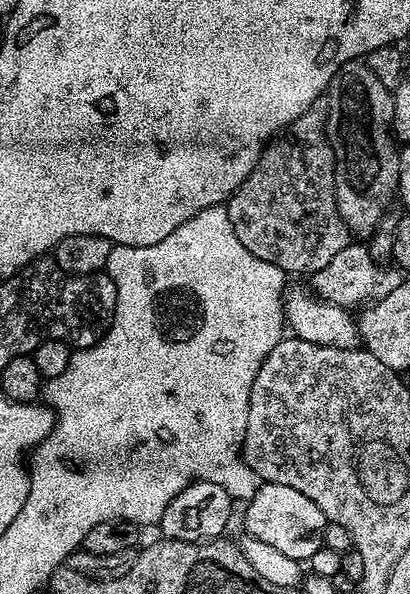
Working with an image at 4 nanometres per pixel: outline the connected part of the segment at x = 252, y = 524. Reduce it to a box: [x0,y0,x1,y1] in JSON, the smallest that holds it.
[244,482,325,561]

